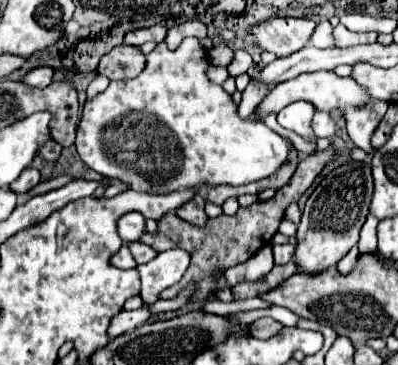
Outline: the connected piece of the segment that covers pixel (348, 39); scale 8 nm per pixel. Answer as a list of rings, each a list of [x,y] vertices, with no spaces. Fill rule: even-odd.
[[[338,24],[332,32],[334,36],[334,46],[338,48],[348,48],[348,46],[356,46],[356,44],[372,44],[376,42],[376,32],[350,32],[348,28],[344,28],[342,24]]]

